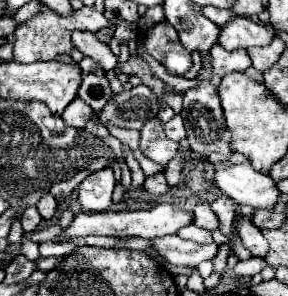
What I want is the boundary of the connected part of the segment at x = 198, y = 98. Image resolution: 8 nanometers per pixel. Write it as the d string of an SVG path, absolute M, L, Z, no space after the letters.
M202 55L202 69L196 77L198 85L194 89L184 91L184 109L182 109L182 119L186 125L186 139L190 143L190 149L194 149L196 153L202 153L202 157L206 157L208 153L216 151L222 155L232 155L230 151L230 131L226 127L224 115L222 115L222 107L220 107L220 99L218 99L218 91L216 87L210 83L210 55Z

